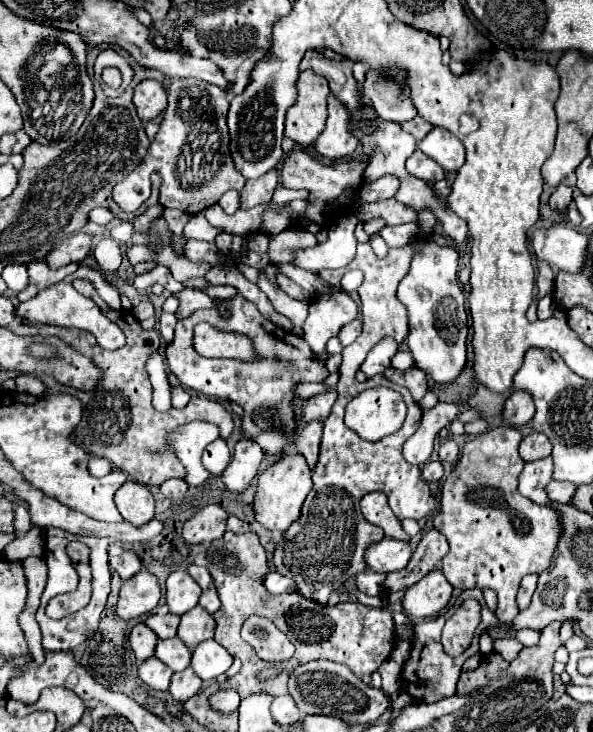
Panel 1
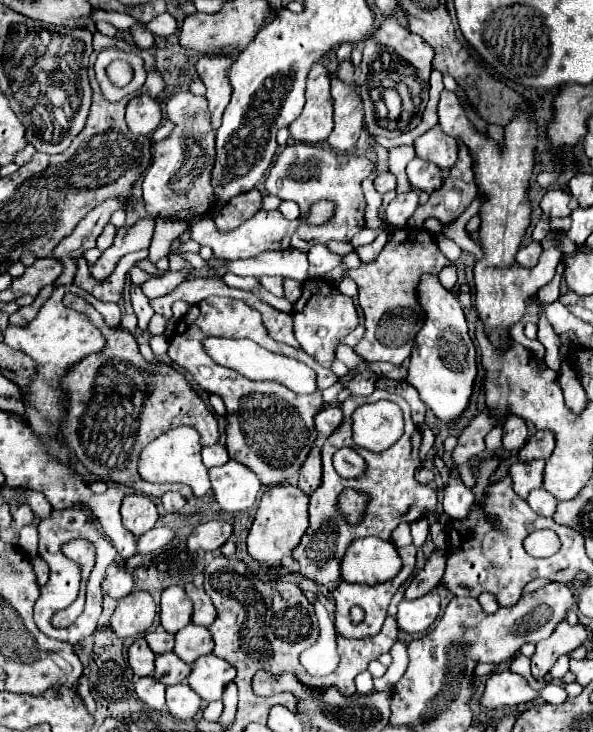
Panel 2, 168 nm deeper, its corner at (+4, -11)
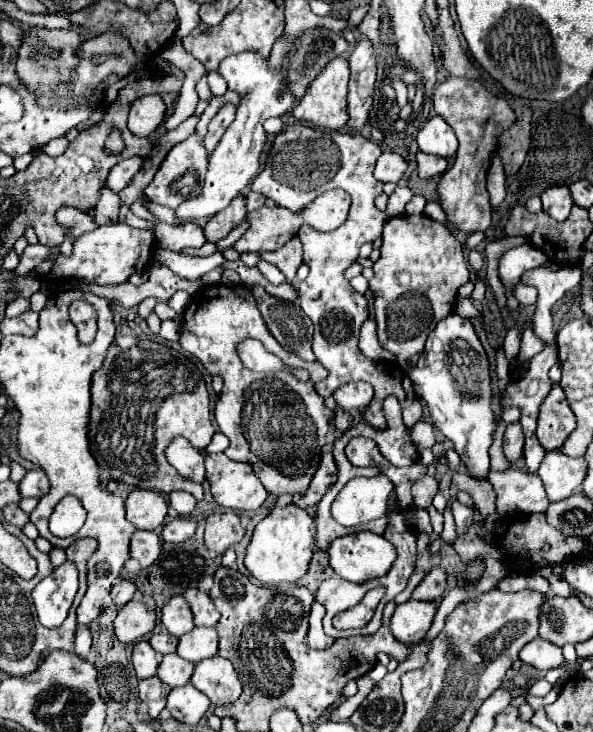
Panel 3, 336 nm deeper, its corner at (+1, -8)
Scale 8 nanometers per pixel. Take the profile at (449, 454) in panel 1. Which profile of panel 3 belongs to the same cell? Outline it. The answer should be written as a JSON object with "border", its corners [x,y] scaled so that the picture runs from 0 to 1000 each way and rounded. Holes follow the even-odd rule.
{"border":[[[761,686],[761,699],[771,716],[771,730],[781,730],[794,716],[798,716],[798,705],[801,705],[801,694],[784,691],[777,686]]]}

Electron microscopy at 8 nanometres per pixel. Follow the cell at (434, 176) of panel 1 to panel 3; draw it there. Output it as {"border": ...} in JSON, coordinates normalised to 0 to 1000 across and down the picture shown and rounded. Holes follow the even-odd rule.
{"border":[[[703,208],[700,216],[703,216],[703,238],[710,246],[727,246],[754,232],[754,219],[744,213]]]}

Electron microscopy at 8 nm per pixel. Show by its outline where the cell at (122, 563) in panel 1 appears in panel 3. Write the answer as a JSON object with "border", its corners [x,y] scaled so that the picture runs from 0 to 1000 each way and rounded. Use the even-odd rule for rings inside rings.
{"border":[[[197,792],[191,801],[187,801],[187,820],[194,828],[207,828],[214,825],[224,811],[228,811],[228,798],[221,792]]]}

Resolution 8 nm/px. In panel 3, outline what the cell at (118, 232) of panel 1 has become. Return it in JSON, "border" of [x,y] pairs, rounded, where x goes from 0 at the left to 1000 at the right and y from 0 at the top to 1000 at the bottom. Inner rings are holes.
{"border":[[[174,257],[174,268],[167,270],[167,281],[160,281],[160,306],[180,309],[194,306],[201,292],[201,268],[187,257]]]}

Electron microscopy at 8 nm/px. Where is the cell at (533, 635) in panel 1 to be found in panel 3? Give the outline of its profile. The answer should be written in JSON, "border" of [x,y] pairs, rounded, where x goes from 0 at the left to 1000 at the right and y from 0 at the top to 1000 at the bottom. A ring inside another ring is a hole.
{"border":[[[902,872],[895,874],[879,891],[875,899],[885,907],[895,907],[909,915],[933,915],[954,908],[946,885],[936,885],[933,880],[922,880],[922,874]]]}

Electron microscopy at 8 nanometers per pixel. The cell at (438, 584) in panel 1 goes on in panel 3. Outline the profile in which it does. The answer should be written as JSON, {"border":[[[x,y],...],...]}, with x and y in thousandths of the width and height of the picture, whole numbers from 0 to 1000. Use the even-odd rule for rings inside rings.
{"border":[[[686,820],[666,831],[659,844],[659,863],[680,880],[703,880],[720,869],[737,836],[734,822],[700,822]]]}

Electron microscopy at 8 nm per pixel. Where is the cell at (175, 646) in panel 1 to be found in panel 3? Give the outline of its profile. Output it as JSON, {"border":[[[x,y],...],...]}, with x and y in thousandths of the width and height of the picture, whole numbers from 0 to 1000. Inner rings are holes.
{"border":[[[278,893],[272,907],[268,907],[268,929],[278,932],[285,940],[298,940],[298,937],[312,937],[325,921],[329,907],[302,899],[298,893]]]}

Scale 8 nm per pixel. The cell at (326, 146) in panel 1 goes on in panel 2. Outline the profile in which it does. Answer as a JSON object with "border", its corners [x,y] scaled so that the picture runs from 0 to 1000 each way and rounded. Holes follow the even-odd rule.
{"border":[[[560,105],[560,135],[563,135],[563,179],[553,187],[560,204],[587,209],[600,201],[600,193],[614,176],[610,135],[600,124],[600,113],[583,113]]]}

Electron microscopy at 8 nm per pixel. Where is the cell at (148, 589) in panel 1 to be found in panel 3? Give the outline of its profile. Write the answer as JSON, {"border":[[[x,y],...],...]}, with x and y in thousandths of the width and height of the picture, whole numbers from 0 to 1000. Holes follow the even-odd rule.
{"border":[[[238,814],[238,820],[214,822],[194,844],[194,869],[207,880],[234,877],[245,866],[261,858],[261,820],[255,814]]]}

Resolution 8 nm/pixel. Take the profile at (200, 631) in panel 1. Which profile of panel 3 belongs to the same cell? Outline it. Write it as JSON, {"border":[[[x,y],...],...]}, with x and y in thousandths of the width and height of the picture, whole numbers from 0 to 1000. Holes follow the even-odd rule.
{"border":[[[325,858],[322,863],[309,866],[302,872],[302,883],[298,883],[298,893],[325,907],[356,899],[366,893],[366,861],[363,858]]]}

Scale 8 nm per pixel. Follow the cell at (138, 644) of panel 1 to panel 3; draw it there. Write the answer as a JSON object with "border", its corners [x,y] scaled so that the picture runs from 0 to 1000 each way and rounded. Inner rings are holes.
{"border":[[[234,874],[228,880],[228,885],[224,885],[224,910],[228,910],[228,918],[231,918],[234,929],[265,921],[268,902],[265,902],[265,893],[248,874]]]}

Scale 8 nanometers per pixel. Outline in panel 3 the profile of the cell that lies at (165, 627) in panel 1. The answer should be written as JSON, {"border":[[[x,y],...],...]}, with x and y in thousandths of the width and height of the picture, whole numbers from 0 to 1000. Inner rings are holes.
{"border":[[[272,863],[272,866],[258,866],[258,869],[251,872],[251,880],[258,883],[261,891],[268,891],[268,893],[285,893],[285,891],[295,891],[295,885],[298,885],[298,872],[288,869],[288,866],[282,866],[282,863]]]}

